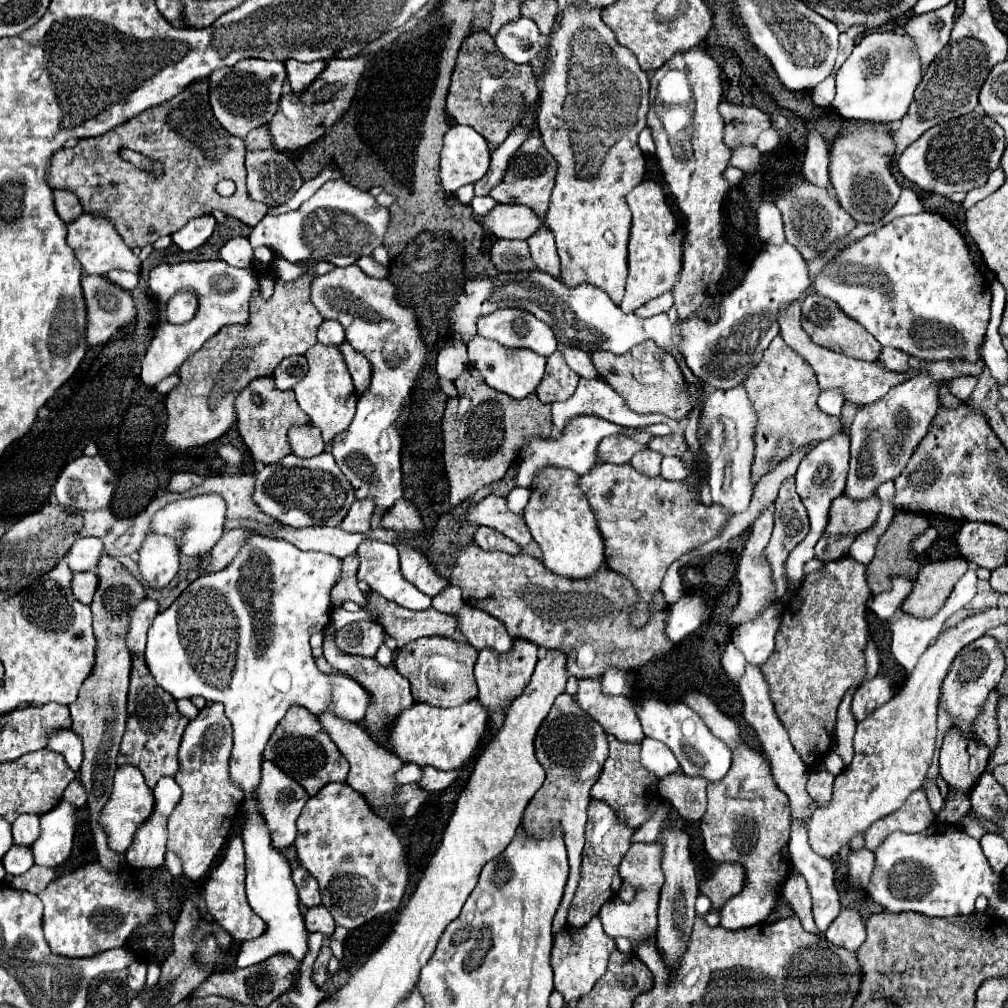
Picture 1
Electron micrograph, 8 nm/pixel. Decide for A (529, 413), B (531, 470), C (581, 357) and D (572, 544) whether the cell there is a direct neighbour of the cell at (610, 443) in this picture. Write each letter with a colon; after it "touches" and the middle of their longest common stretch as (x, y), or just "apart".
A: apart
B: touches (602, 439)
C: apart
D: apart

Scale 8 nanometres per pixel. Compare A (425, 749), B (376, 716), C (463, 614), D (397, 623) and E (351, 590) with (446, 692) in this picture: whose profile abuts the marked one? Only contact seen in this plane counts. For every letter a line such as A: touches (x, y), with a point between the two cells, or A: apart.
A: touches (446, 707)
B: touches (408, 682)
C: touches (472, 645)
D: touches (433, 636)
E: apart

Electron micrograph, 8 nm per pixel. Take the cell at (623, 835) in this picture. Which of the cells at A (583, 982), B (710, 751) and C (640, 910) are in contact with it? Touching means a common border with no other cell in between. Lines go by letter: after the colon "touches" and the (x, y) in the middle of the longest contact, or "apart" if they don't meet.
A: touches (583, 924)
B: apart
C: touches (620, 863)

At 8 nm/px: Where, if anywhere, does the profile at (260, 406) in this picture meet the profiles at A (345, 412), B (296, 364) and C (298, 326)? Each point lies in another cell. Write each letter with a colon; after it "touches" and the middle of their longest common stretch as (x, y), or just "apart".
A: touches (300, 406)
B: touches (279, 388)
C: touches (243, 388)

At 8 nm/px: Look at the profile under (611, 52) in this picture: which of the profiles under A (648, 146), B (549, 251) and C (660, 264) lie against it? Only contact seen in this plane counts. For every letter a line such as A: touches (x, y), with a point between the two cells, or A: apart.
A: touches (638, 143)
B: touches (556, 248)
C: touches (629, 237)

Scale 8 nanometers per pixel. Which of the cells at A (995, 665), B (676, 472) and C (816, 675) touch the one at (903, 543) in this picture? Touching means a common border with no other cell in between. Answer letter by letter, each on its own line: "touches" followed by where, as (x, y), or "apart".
A: apart
B: apart
C: touches (866, 581)

